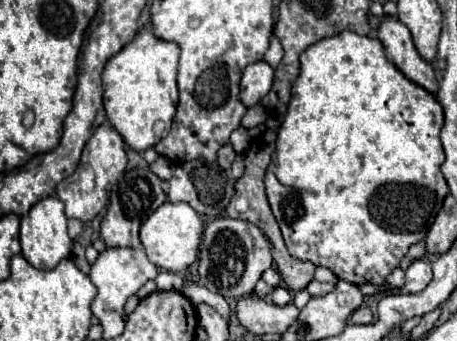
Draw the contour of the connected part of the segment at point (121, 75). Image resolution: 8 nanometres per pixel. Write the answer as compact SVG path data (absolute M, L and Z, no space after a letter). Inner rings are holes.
M140 30L138 36L122 48L122 52L108 60L102 72L108 122L136 152L146 152L170 132L178 104L178 56L180 50L174 42L158 40L152 30Z

